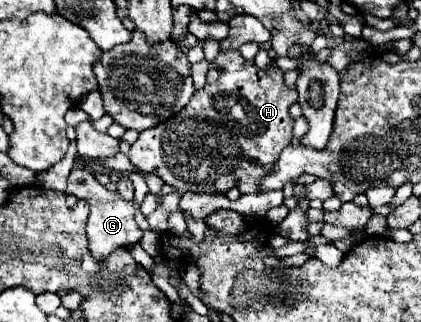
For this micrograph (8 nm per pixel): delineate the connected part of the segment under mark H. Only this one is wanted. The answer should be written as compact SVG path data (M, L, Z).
M223 51L215 57L207 73L207 85L191 97L187 107L179 111L167 123L147 129L139 135L135 145L131 145L129 159L141 171L157 173L167 185L179 189L179 193L225 193L237 187L241 193L255 193L263 175L267 175L283 147L293 139L293 119L289 117L289 107L297 101L297 89L285 85L285 73L275 61L267 69L259 69L255 61L247 61L239 51Z

